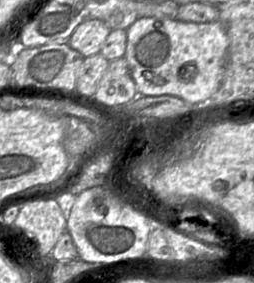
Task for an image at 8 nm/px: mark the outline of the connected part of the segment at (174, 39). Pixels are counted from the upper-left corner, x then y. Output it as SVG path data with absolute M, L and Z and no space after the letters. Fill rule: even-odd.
M143 17L127 28L124 58L135 82L138 96L170 95L189 103L208 100L220 87L226 64L229 38L226 24L221 21L208 23L181 22L165 17Z

